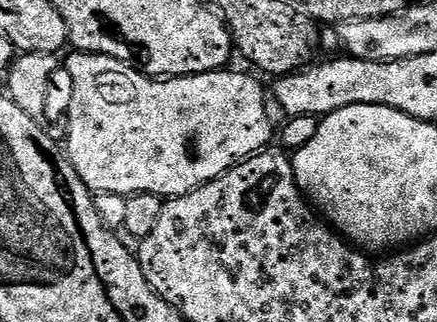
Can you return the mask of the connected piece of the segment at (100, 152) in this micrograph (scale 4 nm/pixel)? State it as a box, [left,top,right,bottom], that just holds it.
[64,51,276,199]

